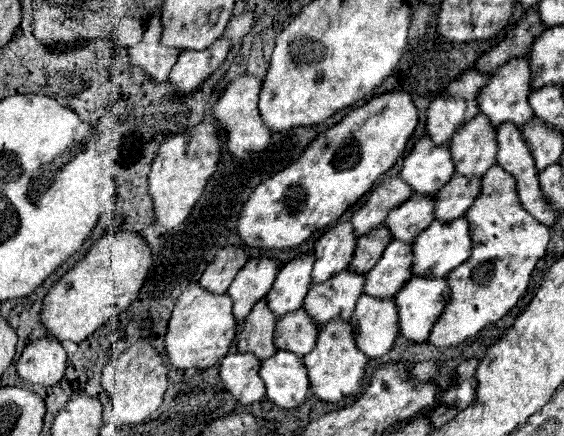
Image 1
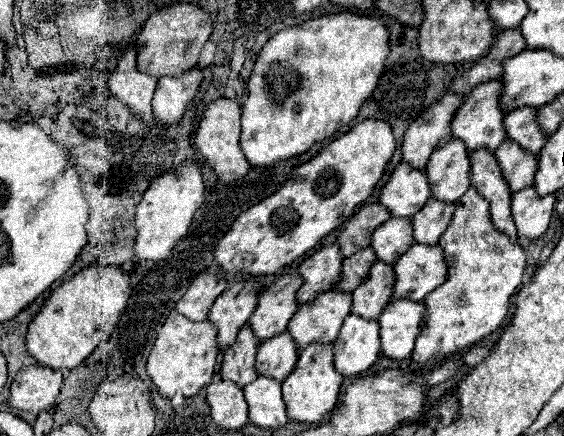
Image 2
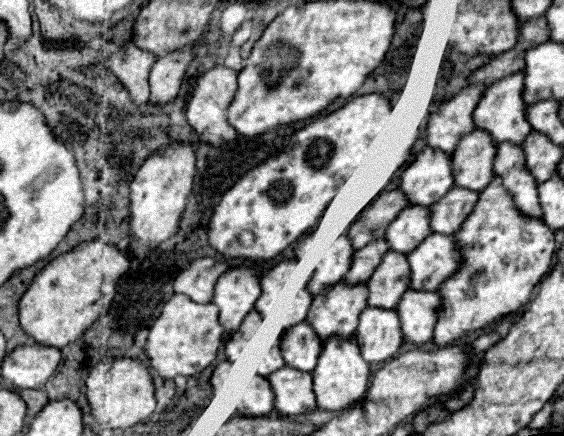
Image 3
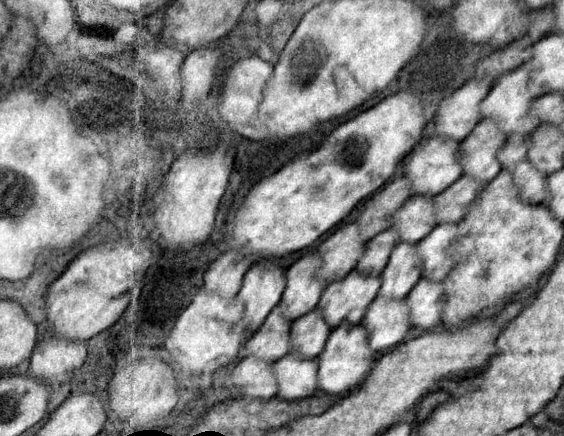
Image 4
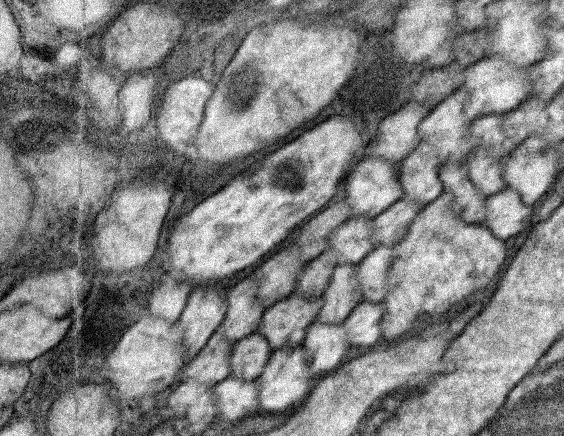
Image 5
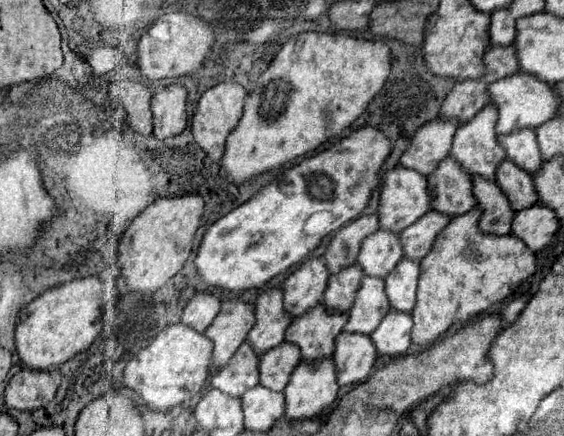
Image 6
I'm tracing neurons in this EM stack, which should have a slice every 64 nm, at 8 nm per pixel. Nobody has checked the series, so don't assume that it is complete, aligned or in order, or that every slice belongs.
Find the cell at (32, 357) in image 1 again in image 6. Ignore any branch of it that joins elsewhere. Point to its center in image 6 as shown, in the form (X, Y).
(27, 391)

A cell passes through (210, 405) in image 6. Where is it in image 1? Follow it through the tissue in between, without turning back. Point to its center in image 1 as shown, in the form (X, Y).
(239, 372)

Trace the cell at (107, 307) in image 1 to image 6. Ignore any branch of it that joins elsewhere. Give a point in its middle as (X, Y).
(64, 322)

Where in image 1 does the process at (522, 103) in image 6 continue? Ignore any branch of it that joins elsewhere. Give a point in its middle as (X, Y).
(561, 57)

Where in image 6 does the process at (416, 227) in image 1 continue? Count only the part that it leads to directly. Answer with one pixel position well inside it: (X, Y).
(380, 253)

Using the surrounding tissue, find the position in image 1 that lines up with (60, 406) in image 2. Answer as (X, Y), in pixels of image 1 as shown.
(70, 386)

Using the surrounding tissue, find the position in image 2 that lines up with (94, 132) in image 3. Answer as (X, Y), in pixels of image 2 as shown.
(94, 159)

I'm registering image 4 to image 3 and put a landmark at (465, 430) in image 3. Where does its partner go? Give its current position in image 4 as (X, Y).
(474, 418)

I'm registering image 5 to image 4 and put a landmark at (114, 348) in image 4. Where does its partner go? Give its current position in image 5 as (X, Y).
(58, 369)

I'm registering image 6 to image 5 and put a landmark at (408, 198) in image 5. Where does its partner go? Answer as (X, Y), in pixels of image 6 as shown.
(444, 207)

